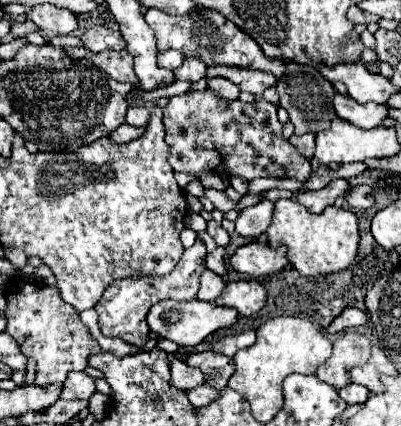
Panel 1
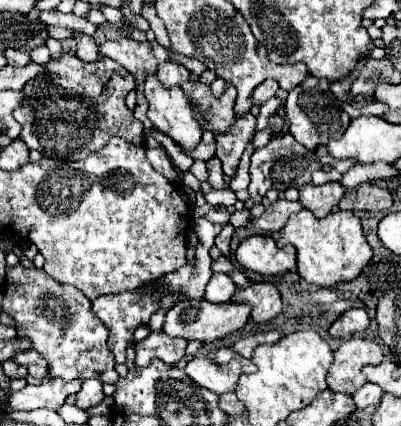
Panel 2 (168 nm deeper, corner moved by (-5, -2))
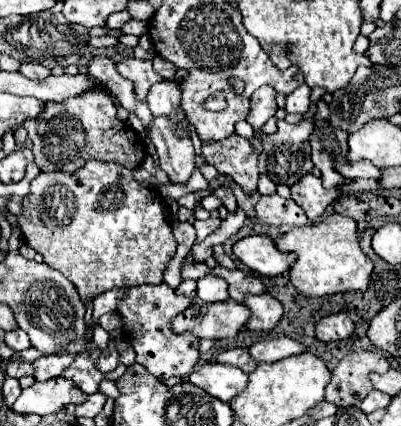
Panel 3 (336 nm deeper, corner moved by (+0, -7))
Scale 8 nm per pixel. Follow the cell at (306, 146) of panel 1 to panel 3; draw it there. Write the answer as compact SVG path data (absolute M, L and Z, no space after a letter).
M354 162L354 164L334 164L334 170L344 178L378 178L380 170L370 162Z

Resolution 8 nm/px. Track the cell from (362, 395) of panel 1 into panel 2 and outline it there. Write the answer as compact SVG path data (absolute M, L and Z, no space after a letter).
M367 383L353 395L353 401L359 409L365 409L369 405L379 405L381 397L383 397L383 389L375 383Z

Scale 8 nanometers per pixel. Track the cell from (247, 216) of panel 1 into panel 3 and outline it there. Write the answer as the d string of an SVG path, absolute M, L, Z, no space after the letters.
M278 194L262 196L256 204L256 216L264 226L278 226L278 228L294 228L304 226L308 222L306 214L294 200L284 200Z

